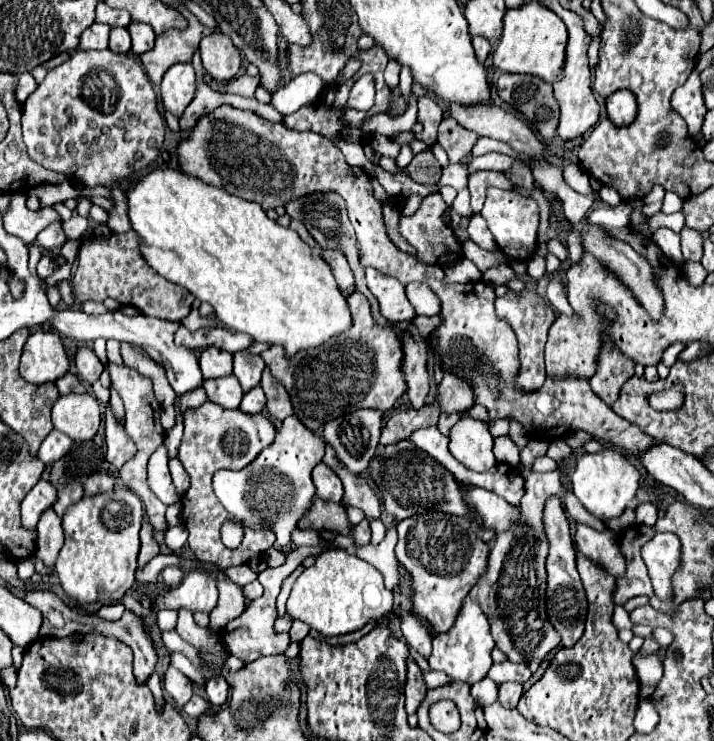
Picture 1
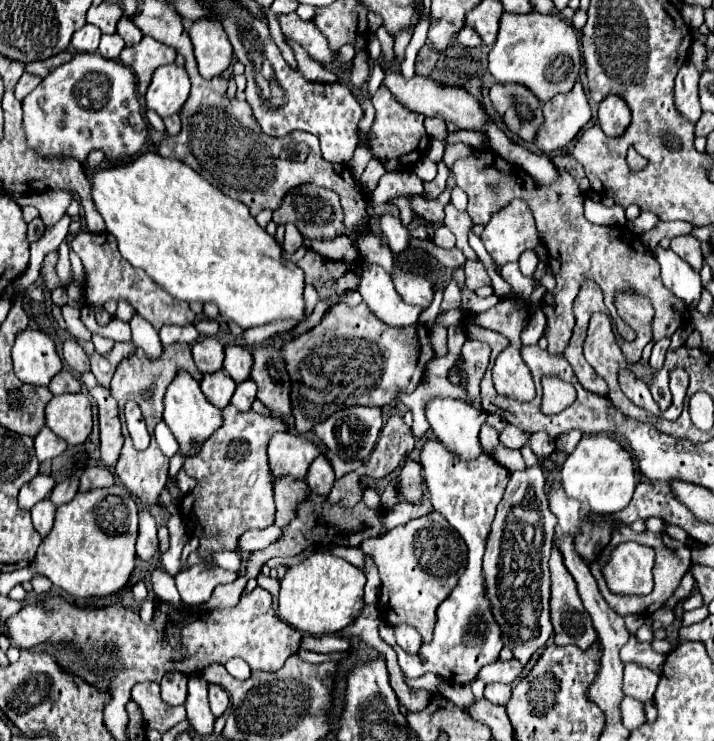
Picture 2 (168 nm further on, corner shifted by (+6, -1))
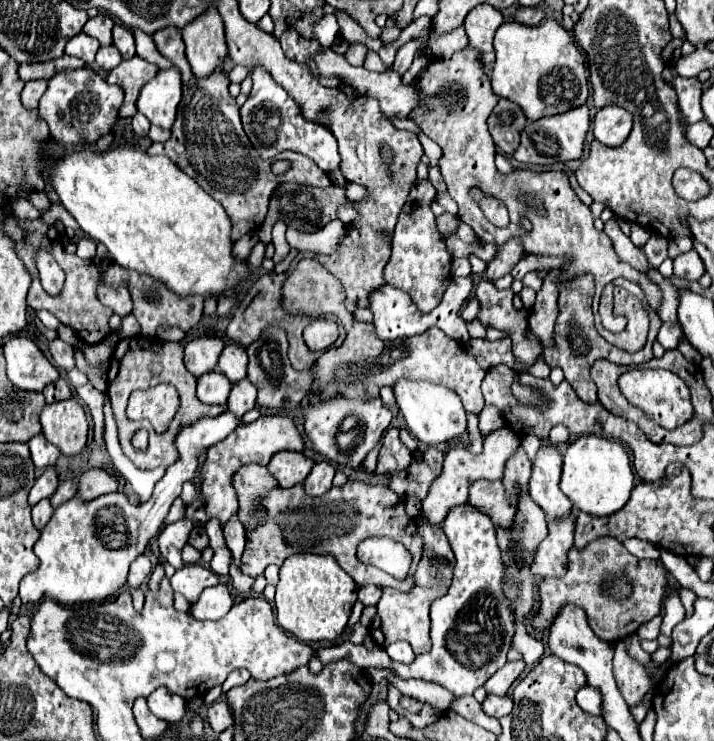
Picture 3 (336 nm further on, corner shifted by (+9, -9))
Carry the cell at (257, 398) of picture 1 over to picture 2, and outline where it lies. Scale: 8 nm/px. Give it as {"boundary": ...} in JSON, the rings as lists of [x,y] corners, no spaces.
{"boundary":[[[246,380],[246,382],[242,382],[242,384],[236,386],[236,392],[232,396],[232,404],[238,410],[242,410],[242,412],[250,410],[250,406],[252,406],[254,400],[256,400],[256,384],[252,380]]]}

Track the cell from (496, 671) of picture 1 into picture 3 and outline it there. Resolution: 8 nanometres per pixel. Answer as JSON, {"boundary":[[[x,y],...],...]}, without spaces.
{"boundary":[[[517,660],[517,662],[507,662],[501,670],[497,670],[487,682],[485,688],[489,694],[497,694],[497,696],[505,696],[507,690],[511,688],[511,684],[521,676],[521,672],[525,670],[525,662]]]}

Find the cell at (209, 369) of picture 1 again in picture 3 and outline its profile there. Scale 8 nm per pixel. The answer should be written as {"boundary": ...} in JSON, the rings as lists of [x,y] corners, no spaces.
{"boundary":[[[205,334],[199,338],[193,338],[185,344],[185,368],[193,376],[201,376],[205,372],[211,372],[217,366],[217,358],[223,350],[223,340],[215,334]]]}

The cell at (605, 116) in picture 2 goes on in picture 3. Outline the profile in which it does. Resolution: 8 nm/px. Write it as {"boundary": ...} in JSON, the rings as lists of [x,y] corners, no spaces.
{"boundary":[[[605,106],[593,118],[593,134],[605,146],[621,146],[631,132],[631,114],[621,106]]]}

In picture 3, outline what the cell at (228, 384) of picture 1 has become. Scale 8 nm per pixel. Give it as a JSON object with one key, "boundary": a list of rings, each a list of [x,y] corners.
{"boundary":[[[215,368],[215,372],[207,372],[197,378],[197,398],[205,404],[227,404],[231,392],[229,378]]]}

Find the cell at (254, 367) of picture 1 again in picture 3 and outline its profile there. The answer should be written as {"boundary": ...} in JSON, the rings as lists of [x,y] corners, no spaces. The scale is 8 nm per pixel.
{"boundary":[[[227,344],[219,356],[219,370],[231,380],[239,382],[247,376],[247,352],[239,344]]]}

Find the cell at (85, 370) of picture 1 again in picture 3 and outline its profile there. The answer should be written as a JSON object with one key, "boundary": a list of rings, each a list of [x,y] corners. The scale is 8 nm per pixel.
{"boundary":[[[55,338],[49,342],[49,352],[51,352],[51,358],[53,358],[53,364],[57,368],[63,368],[63,370],[71,370],[75,366],[75,358],[73,358],[73,348],[69,344],[65,344],[63,340]]]}

